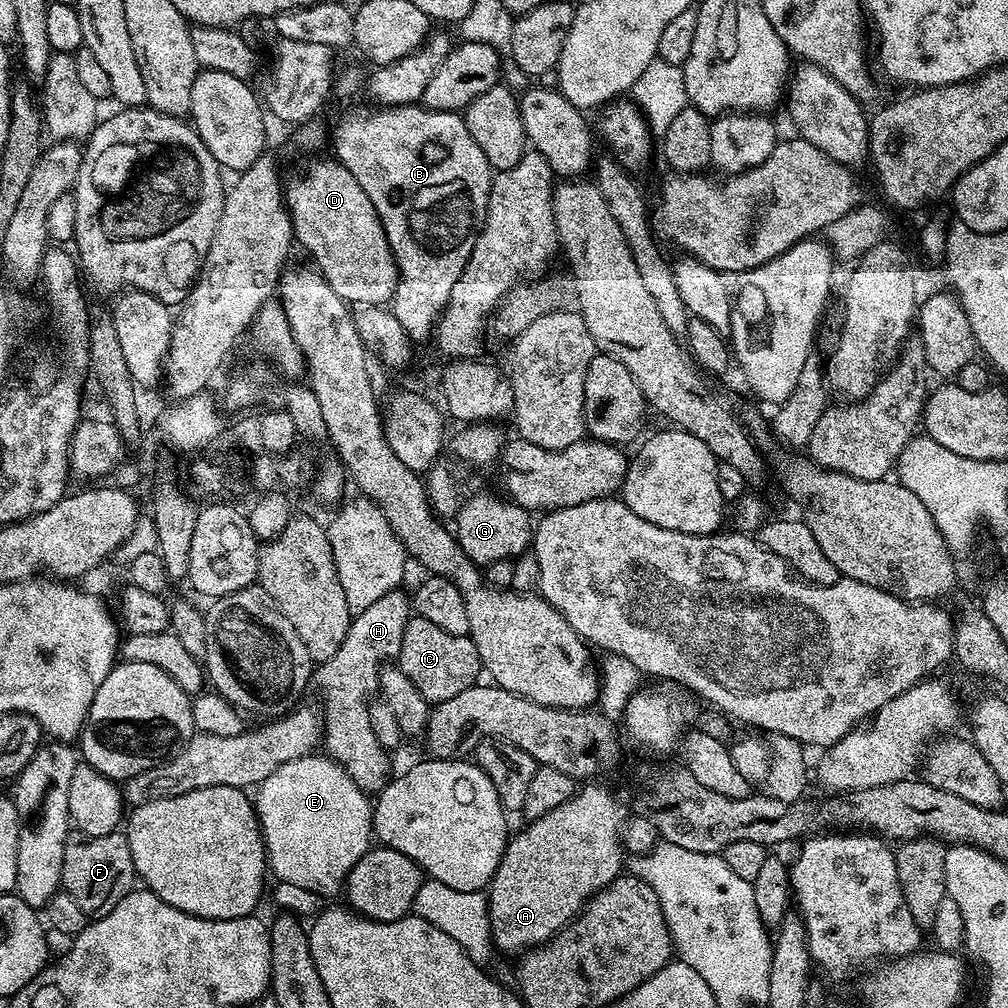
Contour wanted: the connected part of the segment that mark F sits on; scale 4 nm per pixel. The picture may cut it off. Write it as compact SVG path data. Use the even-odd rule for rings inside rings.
M117 830L105 837L80 834L66 842L66 854L62 854L62 888L70 894L70 898L74 898L74 902L78 902L78 906L82 906L82 914L92 920L101 920L106 914L110 914L114 906L118 906L118 902L122 902L122 898L133 891L135 884L132 883L137 883L137 880L134 858L130 854L130 842L123 831Z

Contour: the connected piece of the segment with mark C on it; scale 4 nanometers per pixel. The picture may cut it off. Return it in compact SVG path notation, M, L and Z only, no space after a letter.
M417 615L409 619L402 634L398 667L432 706L454 698L454 694L462 694L462 690L471 688L482 676L480 655L471 636L446 634L442 626L434 626L434 622Z

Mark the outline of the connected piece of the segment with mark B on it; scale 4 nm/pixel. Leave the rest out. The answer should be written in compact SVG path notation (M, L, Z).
M419 103L399 104L397 108L368 108L352 108L342 113L336 133L333 136L331 133L330 144L336 147L335 159L354 174L358 186L366 190L366 198L370 198L374 210L378 210L382 230L386 230L390 250L400 271L390 309L409 339L418 342L433 335L436 321L450 302L454 282L462 278L462 270L488 213L494 169L486 154L482 154L478 142L470 138L470 130L466 130L460 112L435 112Z

